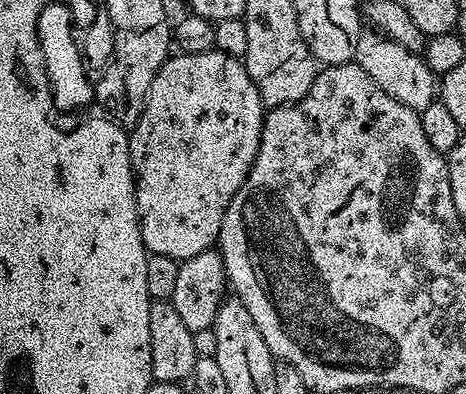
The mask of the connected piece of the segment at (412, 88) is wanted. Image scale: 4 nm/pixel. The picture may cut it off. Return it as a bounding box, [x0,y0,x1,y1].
[355,32,439,112]

